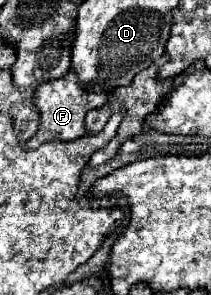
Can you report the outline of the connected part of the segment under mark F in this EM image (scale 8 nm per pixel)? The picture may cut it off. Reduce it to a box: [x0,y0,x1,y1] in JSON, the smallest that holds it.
[24,72,108,150]

